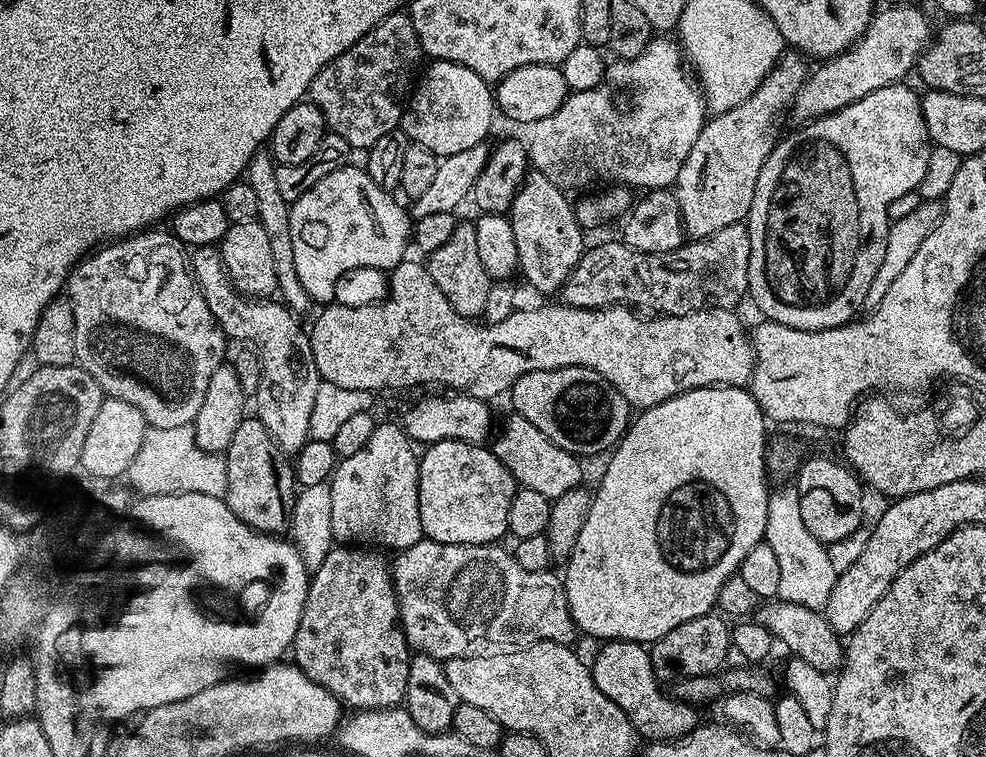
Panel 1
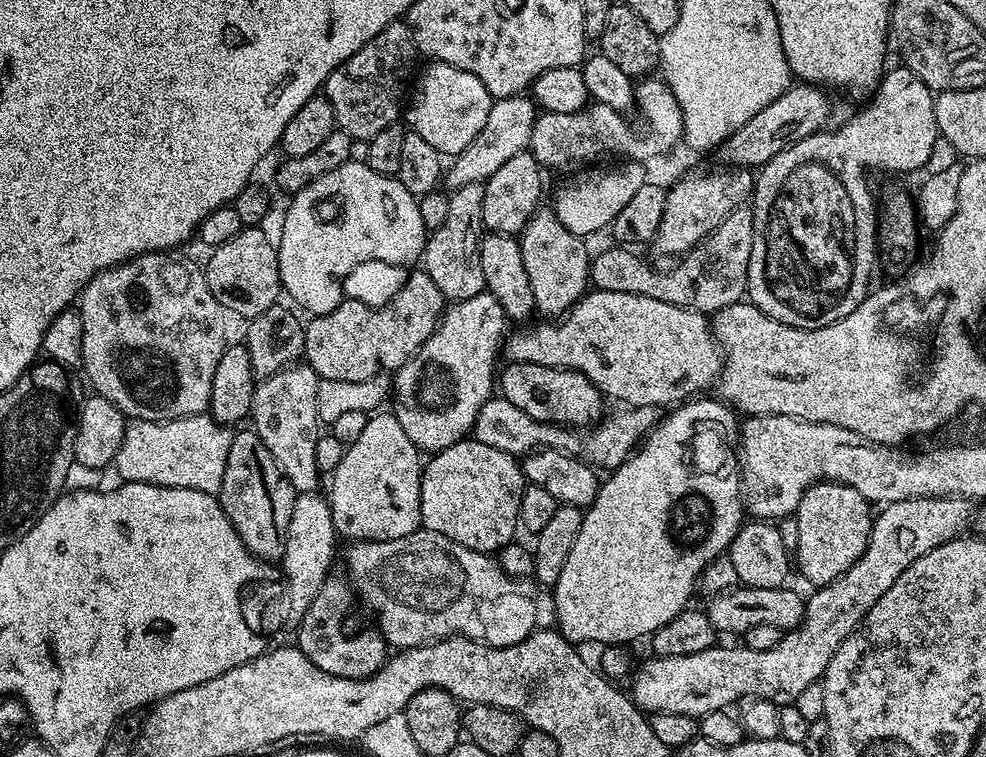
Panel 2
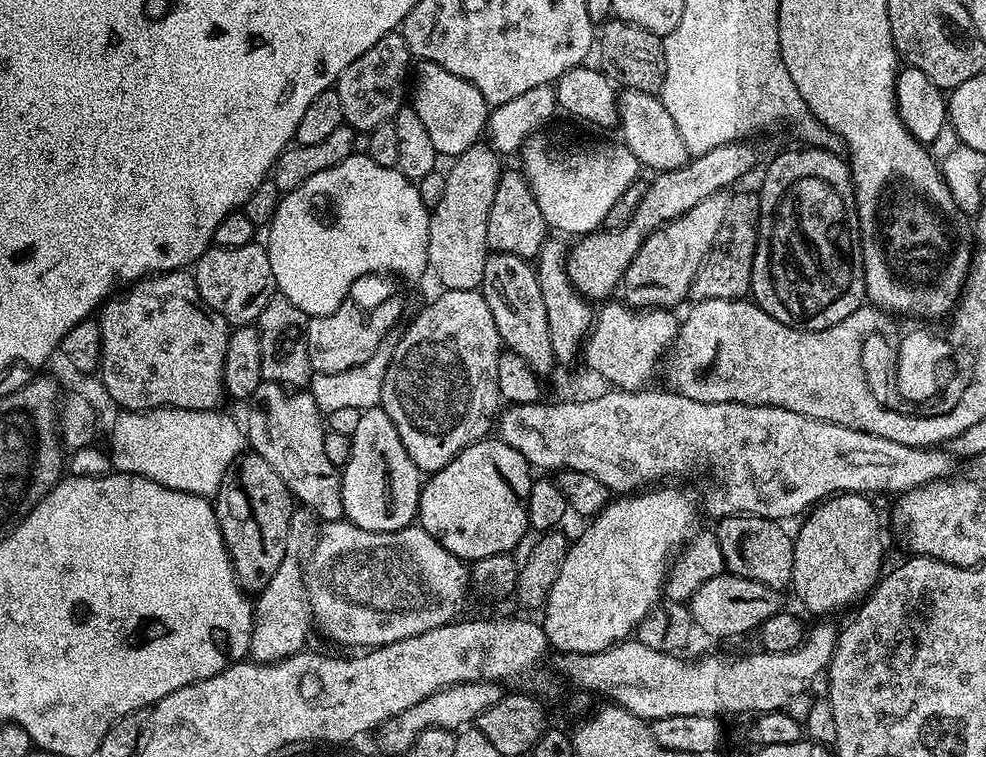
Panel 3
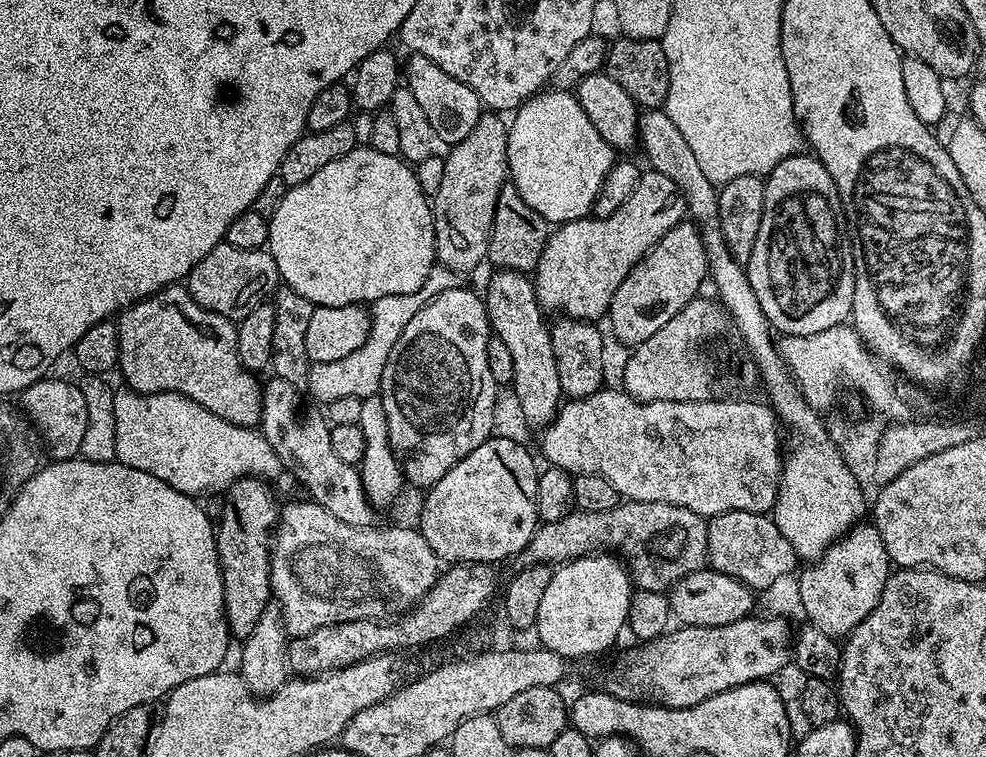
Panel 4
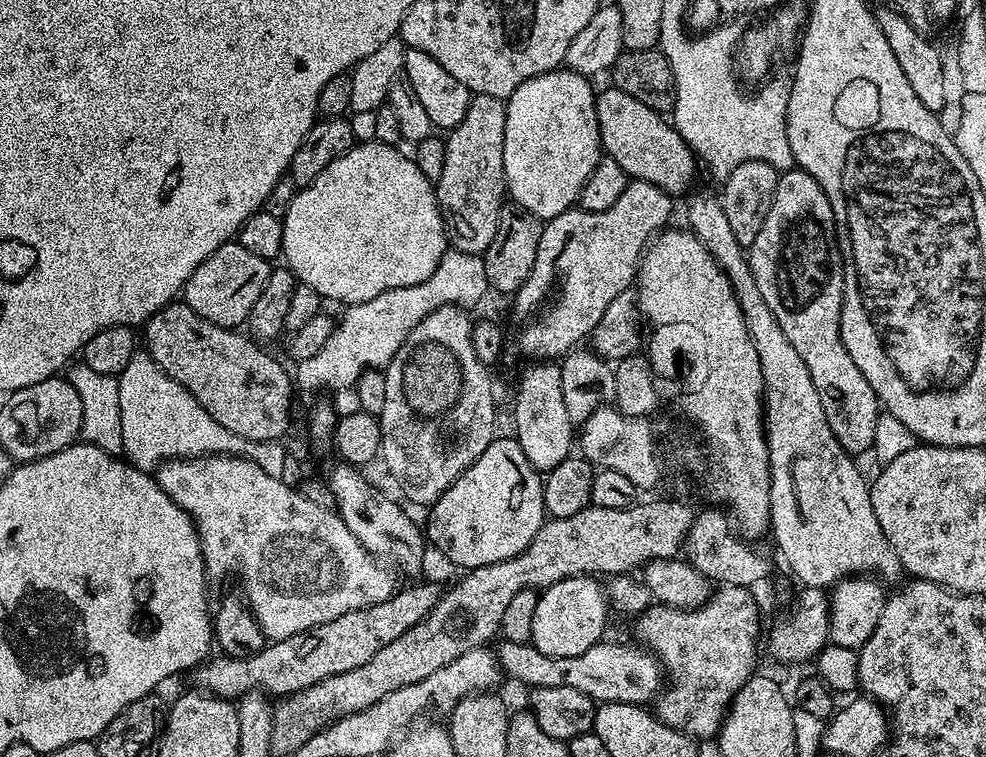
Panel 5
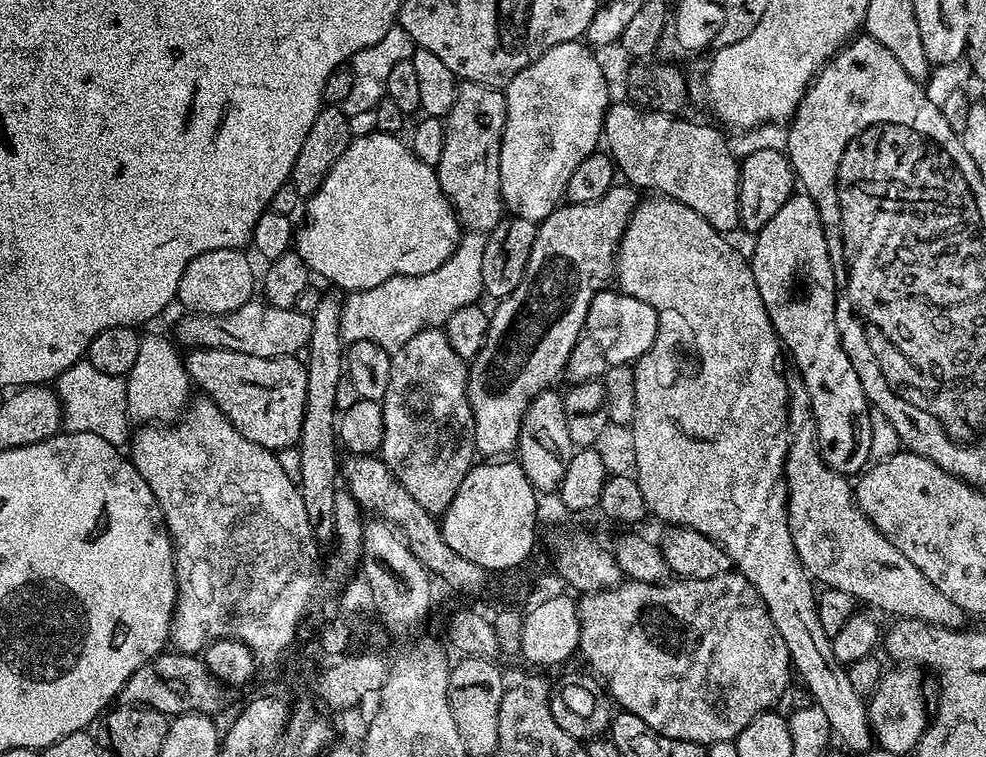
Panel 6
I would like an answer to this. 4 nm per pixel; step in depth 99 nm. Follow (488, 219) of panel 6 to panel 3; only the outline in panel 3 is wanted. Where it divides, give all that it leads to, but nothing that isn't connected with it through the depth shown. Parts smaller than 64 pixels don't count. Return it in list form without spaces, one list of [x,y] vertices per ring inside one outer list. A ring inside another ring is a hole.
[[[477,142],[474,146],[470,146],[465,150],[462,155],[455,157],[451,161],[452,164],[449,168],[446,168],[446,194],[442,194],[442,202],[438,202],[438,206],[431,209],[428,218],[428,267],[431,275],[436,275],[436,280],[441,285],[439,286],[444,290],[470,290],[471,288],[479,289],[480,283],[482,282],[482,270],[486,266],[486,258],[490,255],[490,249],[486,242],[486,218],[490,218],[490,205],[494,202],[494,189],[498,186],[498,178],[502,171],[502,156],[495,148],[489,146],[484,142]]]

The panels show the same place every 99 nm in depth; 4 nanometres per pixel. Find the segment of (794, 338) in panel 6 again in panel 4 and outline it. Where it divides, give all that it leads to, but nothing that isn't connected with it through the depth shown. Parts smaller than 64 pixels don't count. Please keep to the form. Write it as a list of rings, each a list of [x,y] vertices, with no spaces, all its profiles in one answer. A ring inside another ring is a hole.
[[[797,154],[778,162],[772,172],[767,173],[764,180],[764,213],[762,226],[758,226],[758,238],[754,238],[754,250],[746,261],[746,271],[750,278],[750,286],[754,286],[754,294],[758,294],[758,302],[762,302],[762,310],[766,318],[777,329],[781,328],[784,336],[805,336],[806,334],[822,334],[822,330],[830,330],[830,326],[845,323],[852,315],[854,302],[854,258],[852,257],[852,237],[848,227],[848,220],[844,216],[844,207],[838,194],[838,186],[834,178],[830,178],[830,170],[822,166],[822,162],[812,154]]]

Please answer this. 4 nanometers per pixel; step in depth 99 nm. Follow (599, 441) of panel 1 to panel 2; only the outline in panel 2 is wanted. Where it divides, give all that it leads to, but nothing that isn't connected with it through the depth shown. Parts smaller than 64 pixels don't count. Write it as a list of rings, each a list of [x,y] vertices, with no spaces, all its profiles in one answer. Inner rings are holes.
[[[508,362],[505,365],[498,372],[499,395],[514,402],[522,414],[530,414],[530,418],[538,422],[567,426],[572,430],[587,429],[601,419],[602,393],[582,373],[569,368],[538,366],[534,362]]]

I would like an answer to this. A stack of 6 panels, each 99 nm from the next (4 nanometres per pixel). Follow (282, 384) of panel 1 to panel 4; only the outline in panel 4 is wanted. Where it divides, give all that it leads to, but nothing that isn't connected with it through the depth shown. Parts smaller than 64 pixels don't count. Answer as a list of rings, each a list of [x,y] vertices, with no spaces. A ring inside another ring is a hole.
[[[272,378],[269,384],[263,385],[263,390],[258,425],[258,432],[264,435],[263,443],[269,449],[272,447],[280,455],[281,462],[300,479],[313,504],[320,504],[330,510],[334,518],[347,524],[359,528],[373,527],[377,523],[377,509],[368,500],[357,465],[342,462],[342,458],[334,454],[334,445],[330,443],[332,430],[325,413],[315,403],[309,402],[297,385],[285,380]]]

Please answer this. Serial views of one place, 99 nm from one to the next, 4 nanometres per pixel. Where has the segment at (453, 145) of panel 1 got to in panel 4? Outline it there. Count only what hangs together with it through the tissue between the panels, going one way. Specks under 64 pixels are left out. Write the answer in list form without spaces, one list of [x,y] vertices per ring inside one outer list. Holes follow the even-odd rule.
[[[417,52],[411,53],[407,58],[409,60],[405,59],[402,64],[403,83],[410,94],[414,94],[419,108],[426,113],[430,126],[434,126],[434,131],[438,138],[442,138],[442,142],[450,146],[462,142],[462,138],[466,138],[466,134],[474,130],[482,115],[478,94],[474,94],[474,90],[470,90],[466,82],[458,82],[458,78],[446,74],[446,70],[442,70],[442,66],[437,66],[435,62],[430,62],[430,58],[422,58],[422,54]]]

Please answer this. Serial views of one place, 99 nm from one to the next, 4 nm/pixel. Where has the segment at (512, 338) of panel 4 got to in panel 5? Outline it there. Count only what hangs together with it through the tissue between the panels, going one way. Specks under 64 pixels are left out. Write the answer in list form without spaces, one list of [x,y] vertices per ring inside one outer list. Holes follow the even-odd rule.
[[[536,362],[520,376],[520,385],[516,388],[516,405],[512,408],[512,420],[516,423],[515,440],[522,446],[522,454],[532,463],[533,468],[541,474],[548,473],[570,455],[574,448],[574,426],[570,414],[566,414],[566,398],[562,394],[560,365],[556,362]]]

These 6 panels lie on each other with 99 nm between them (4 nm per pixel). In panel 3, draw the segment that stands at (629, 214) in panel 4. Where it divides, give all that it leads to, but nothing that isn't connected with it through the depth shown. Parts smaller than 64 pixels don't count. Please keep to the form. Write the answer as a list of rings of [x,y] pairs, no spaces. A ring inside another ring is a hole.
[[[735,140],[714,150],[706,150],[704,156],[693,156],[681,168],[669,168],[661,171],[652,180],[652,185],[644,188],[644,196],[638,202],[638,210],[631,220],[621,228],[610,228],[589,232],[581,236],[568,250],[568,277],[570,282],[592,302],[604,302],[615,288],[621,287],[626,270],[638,254],[645,238],[660,225],[681,216],[690,206],[698,206],[702,198],[710,194],[731,189],[756,164],[756,148],[748,140]],[[588,276],[600,276],[604,285],[591,280]]]

